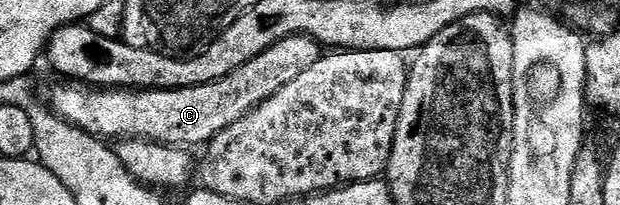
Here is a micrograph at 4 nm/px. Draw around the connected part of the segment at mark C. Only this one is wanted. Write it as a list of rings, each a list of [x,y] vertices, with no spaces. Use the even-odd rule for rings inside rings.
[[[291,36],[265,50],[265,54],[259,54],[253,58],[253,62],[245,62],[233,74],[221,78],[217,82],[209,82],[205,86],[193,86],[181,90],[165,90],[164,92],[145,92],[142,90],[96,90],[91,86],[67,86],[71,88],[59,88],[51,96],[50,107],[55,115],[66,120],[73,127],[87,132],[89,135],[102,138],[104,141],[123,142],[128,138],[136,141],[151,141],[154,144],[174,145],[180,149],[190,149],[190,144],[206,146],[213,137],[221,134],[233,122],[237,122],[253,111],[259,104],[273,98],[275,94],[289,82],[301,78],[305,70],[309,70],[321,59],[321,46],[310,36]]]

